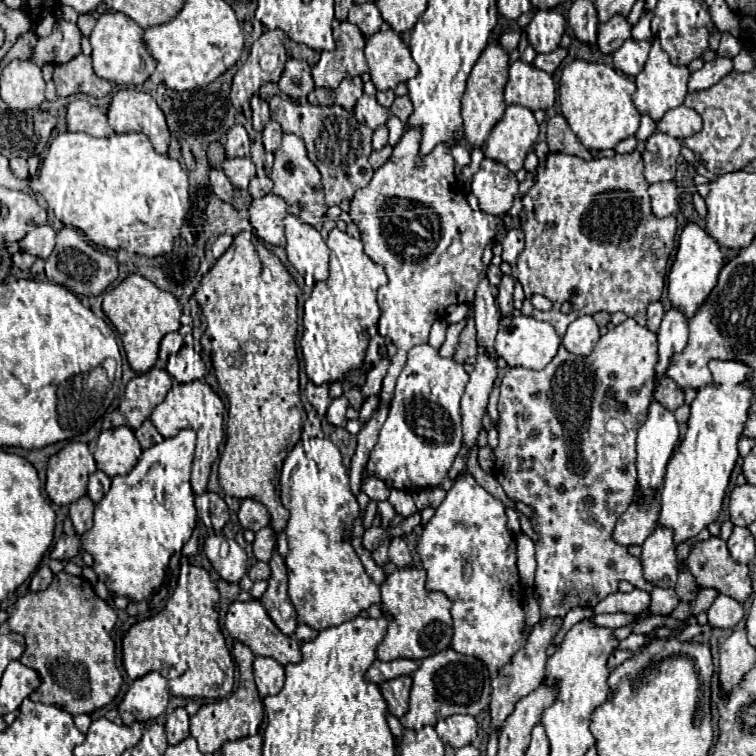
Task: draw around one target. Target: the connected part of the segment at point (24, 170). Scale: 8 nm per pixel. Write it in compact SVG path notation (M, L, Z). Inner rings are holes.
M12 158L12 160L10 160L10 168L12 168L12 172L14 172L18 178L22 178L22 180L28 178L28 166L26 166L26 160L24 160L24 158Z

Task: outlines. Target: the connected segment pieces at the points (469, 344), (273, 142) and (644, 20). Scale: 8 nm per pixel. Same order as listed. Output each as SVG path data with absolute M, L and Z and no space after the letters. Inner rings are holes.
M466 316L466 326L460 334L460 344L456 348L456 354L454 354L454 360L464 364L466 358L470 356L476 356L478 354L478 348L476 348L476 328L474 328L474 318L472 316Z
M268 122L264 132L262 132L262 138L264 138L264 148L266 152L274 152L280 144L282 144L282 128L278 122Z
M648 10L642 18L640 18L640 22L632 28L632 40L641 41L641 40L650 40L650 28L648 28L648 20L652 20L652 10Z

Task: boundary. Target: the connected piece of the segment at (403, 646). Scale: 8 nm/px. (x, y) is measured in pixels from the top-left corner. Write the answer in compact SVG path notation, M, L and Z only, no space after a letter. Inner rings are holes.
M400 568L394 570L380 584L382 592L382 612L390 616L388 632L382 644L376 650L376 658L382 662L410 658L422 660L444 648L448 648L448 640L452 636L452 602L442 592L430 592L424 588L426 572L422 568Z

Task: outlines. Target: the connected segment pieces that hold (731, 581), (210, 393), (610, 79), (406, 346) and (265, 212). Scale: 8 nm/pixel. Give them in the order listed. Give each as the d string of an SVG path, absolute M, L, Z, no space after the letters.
M722 538L694 544L686 566L694 574L698 588L716 588L720 594L732 596L740 602L744 602L752 592L748 566L736 564L732 556L728 556Z
M200 380L188 382L188 384L174 384L166 400L154 408L150 420L164 438L172 438L176 432L184 428L190 428L196 432L197 442L190 484L194 494L202 494L208 486L212 462L218 458L218 448L224 438L224 402L220 400L220 396L206 382L200 382Z
M574 60L562 70L558 100L562 116L568 120L572 132L584 144L584 148L606 150L616 148L618 142L634 136L640 126L640 112L636 112L632 104L634 92L634 78L604 64Z
M408 128L394 146L392 158L374 172L370 184L358 190L350 202L350 218L362 232L364 252L376 264L382 264L388 276L386 288L378 290L378 306L382 310L378 330L398 348L382 384L380 406L358 434L358 448L350 466L350 488L354 494L360 490L362 468L388 416L396 378L406 364L408 350L428 342L432 322L448 306L474 300L484 272L482 252L502 226L498 216L472 210L466 196L456 190L450 146L442 142L428 156L420 156L420 138L420 128Z
M266 194L262 198L256 198L252 200L248 212L250 212L250 224L264 242L272 246L286 246L284 218L288 216L288 212L286 202L280 196Z

